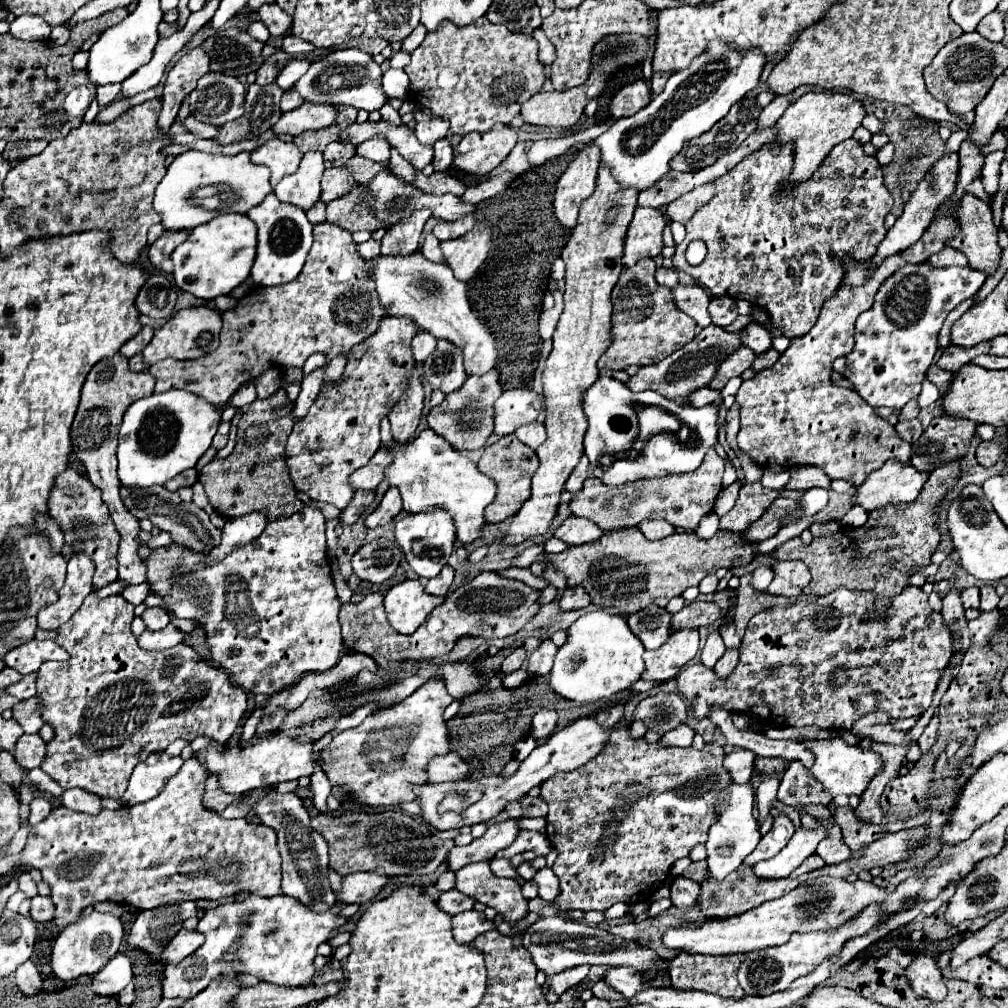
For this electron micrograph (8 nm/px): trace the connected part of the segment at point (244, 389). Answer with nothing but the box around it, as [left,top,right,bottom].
[232,383,256,407]

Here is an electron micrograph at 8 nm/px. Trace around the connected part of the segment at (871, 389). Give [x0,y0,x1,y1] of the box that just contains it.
[844,263,986,409]

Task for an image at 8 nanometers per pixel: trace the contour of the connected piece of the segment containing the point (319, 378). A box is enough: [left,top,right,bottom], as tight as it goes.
[294,359,330,421]

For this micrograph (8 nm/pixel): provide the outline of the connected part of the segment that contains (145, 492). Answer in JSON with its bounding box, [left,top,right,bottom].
[120,487,220,553]

